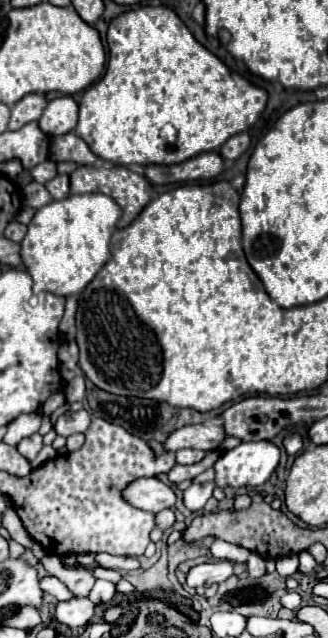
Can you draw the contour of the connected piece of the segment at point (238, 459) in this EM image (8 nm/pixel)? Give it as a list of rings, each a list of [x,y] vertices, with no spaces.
[[[242,442],[214,464],[216,486],[260,486],[278,468],[278,462],[280,448],[272,442]]]

